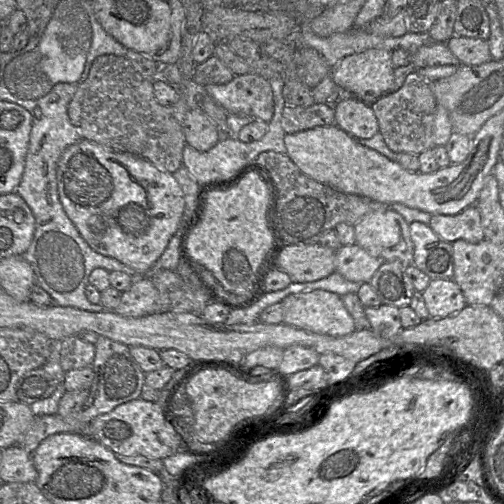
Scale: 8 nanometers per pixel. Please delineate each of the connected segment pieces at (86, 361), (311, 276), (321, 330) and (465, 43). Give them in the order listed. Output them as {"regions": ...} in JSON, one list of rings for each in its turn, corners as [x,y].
{"regions":[[[[69,336],[60,340],[59,362],[65,372],[91,366],[94,357],[94,344],[81,340],[78,336]]],[[[320,243],[288,245],[278,256],[276,270],[282,270],[292,283],[313,282],[336,272],[336,251]]],[[[317,289],[286,296],[282,302],[283,323],[317,334],[341,337],[356,330],[354,319],[336,293]]],[[[453,35],[446,44],[463,65],[477,66],[492,59],[487,40]]]]}

